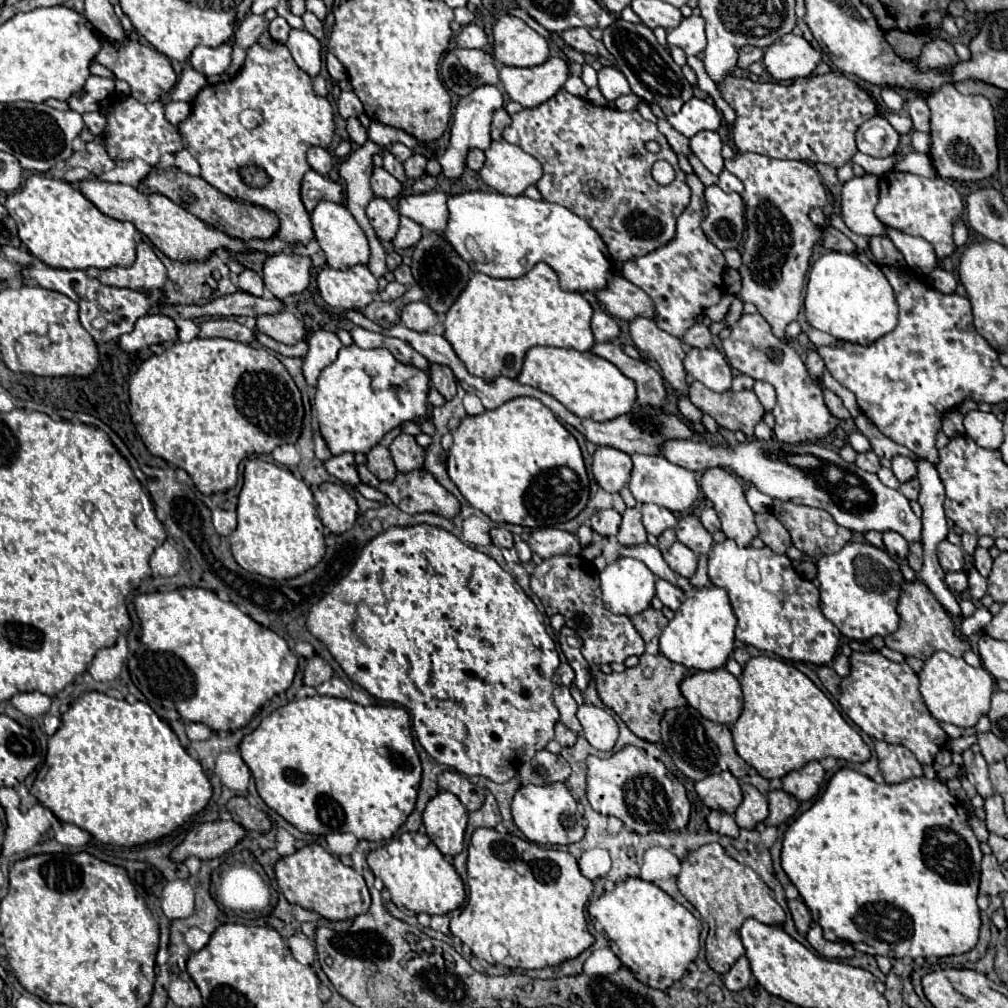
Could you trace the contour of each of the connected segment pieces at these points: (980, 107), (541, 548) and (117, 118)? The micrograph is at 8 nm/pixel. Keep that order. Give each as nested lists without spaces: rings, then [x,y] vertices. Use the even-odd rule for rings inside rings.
[[[952,84],[942,86],[936,94],[930,94],[926,98],[932,118],[930,118],[930,136],[932,136],[932,148],[930,148],[930,160],[940,178],[948,180],[960,180],[960,182],[980,182],[988,180],[998,170],[998,146],[996,146],[996,120],[992,104],[984,96],[964,96],[960,94]]]
[[[540,528],[530,534],[528,540],[530,548],[534,554],[540,558],[552,558],[556,554],[570,554],[578,556],[580,554],[580,542],[574,534],[558,530],[558,528]]]
[[[126,96],[126,98],[118,98],[114,102],[114,106],[112,104],[106,106],[104,112],[106,112],[106,118],[108,118],[108,126],[106,126],[104,134],[102,134],[102,142],[104,142],[104,146],[106,146],[112,160],[142,158],[150,166],[156,166],[162,154],[182,150],[180,134],[166,120],[162,102],[142,104],[142,102],[134,100],[132,96]]]

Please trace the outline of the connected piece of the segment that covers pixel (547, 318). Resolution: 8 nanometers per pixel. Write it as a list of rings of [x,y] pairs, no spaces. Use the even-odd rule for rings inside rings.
[[[540,262],[540,264],[536,264],[530,272],[526,272],[524,276],[520,276],[520,278],[516,278],[516,280],[510,280],[510,278],[492,278],[492,276],[488,276],[488,274],[476,272],[476,274],[470,278],[468,286],[464,288],[464,292],[458,296],[458,300],[452,304],[452,308],[446,312],[446,318],[444,318],[444,328],[446,328],[446,332],[444,332],[444,336],[446,336],[446,340],[452,344],[452,348],[456,350],[458,358],[466,364],[468,372],[490,382],[490,380],[494,380],[496,376],[516,378],[516,376],[520,374],[520,368],[522,368],[522,362],[524,362],[524,354],[526,354],[526,350],[532,348],[532,346],[558,346],[558,348],[574,348],[574,350],[582,350],[582,352],[584,352],[584,350],[590,350],[592,344],[596,344],[596,340],[594,340],[594,336],[592,336],[592,328],[590,328],[592,314],[594,314],[594,310],[592,310],[590,302],[588,302],[580,292],[566,292],[566,290],[562,290],[560,284],[558,284],[558,274],[556,274],[548,264]]]

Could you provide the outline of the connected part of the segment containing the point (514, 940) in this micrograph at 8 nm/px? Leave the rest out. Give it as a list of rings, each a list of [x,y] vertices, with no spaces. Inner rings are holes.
[[[478,828],[468,845],[468,890],[468,904],[458,918],[450,920],[450,932],[470,946],[476,958],[490,962],[490,946],[502,944],[508,948],[506,966],[534,970],[544,966],[558,966],[564,960],[576,958],[594,944],[584,916],[594,886],[580,872],[578,860],[570,852],[542,848],[512,834],[504,836],[492,828]]]

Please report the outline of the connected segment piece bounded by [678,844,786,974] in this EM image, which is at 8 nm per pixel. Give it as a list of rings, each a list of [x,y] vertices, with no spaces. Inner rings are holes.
[[[706,844],[690,852],[682,860],[682,872],[678,874],[678,890],[690,904],[700,912],[702,920],[708,922],[710,932],[706,938],[706,960],[708,966],[726,974],[732,964],[744,954],[739,929],[746,918],[756,918],[762,924],[778,926],[786,914],[780,904],[772,898],[772,890],[756,876],[756,872],[730,858],[720,844]]]

